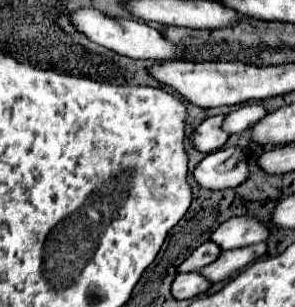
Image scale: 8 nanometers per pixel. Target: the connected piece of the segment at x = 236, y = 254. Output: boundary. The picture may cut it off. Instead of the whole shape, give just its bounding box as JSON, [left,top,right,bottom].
[200,242,268,282]

